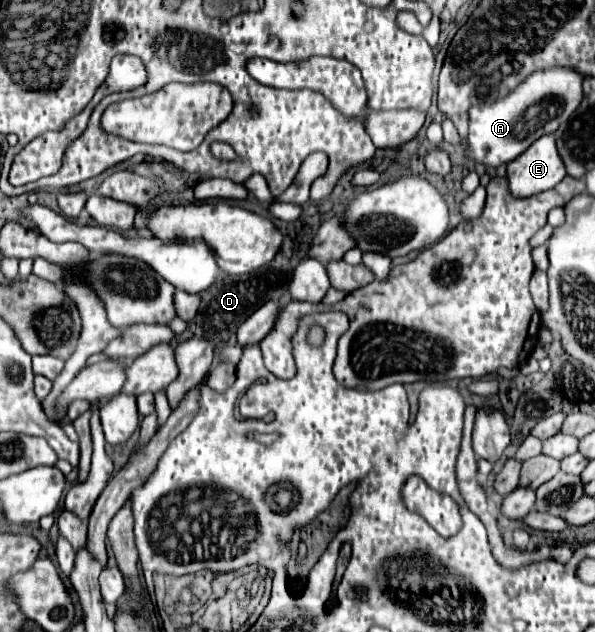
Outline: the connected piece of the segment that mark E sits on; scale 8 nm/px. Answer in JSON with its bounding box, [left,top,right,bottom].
[506,136,566,198]

